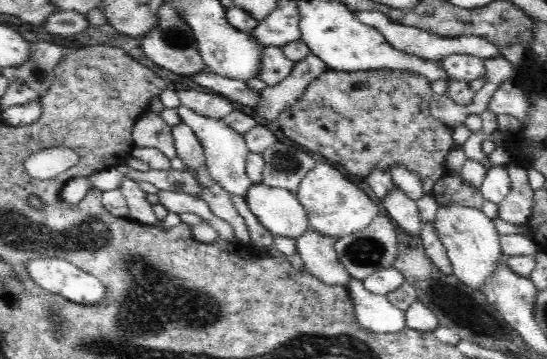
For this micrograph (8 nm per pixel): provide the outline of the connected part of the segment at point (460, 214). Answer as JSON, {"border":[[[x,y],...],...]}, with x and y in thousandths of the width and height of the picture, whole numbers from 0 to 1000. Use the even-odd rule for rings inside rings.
{"border":[[[841,568],[801,577],[793,610],[793,635],[801,641],[801,657],[808,680],[815,685],[828,763],[845,788],[881,805],[892,772],[905,760],[909,741],[916,738],[920,716],[914,649],[901,624],[901,610],[890,604],[878,582],[848,577]]]}

